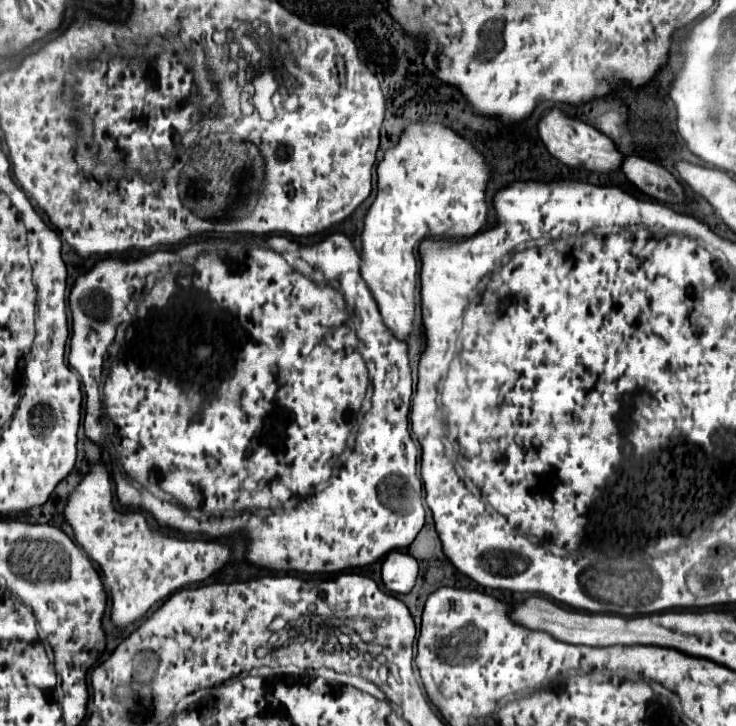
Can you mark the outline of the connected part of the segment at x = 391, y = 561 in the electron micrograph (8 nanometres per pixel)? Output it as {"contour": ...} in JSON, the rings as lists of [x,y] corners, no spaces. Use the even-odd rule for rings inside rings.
{"contour":[[[390,552],[382,564],[382,582],[394,594],[408,594],[418,578],[418,562],[406,552]]]}

